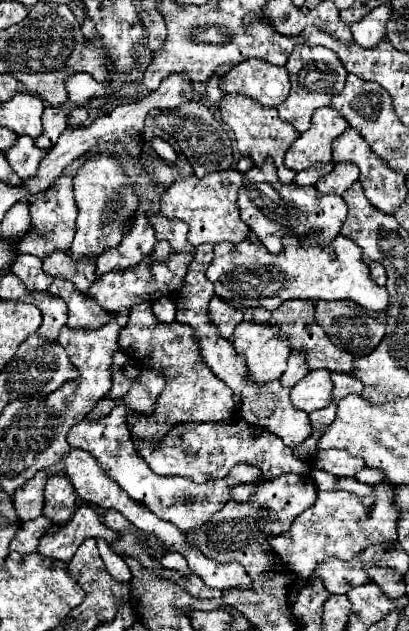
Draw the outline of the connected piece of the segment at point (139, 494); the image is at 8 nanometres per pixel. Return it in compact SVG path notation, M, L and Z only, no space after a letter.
M125 404L115 406L107 416L91 420L91 418L83 418L79 424L71 426L71 432L67 434L67 442L73 448L83 448L87 452L91 452L99 464L103 464L103 468L107 470L107 474L137 502L145 504L155 516L159 516L161 520L173 522L179 530L183 532L193 532L203 528L209 518L215 514L215 504L225 504L231 500L231 492L227 486L237 484L237 482L255 482L255 478L259 476L259 470L247 466L247 464L239 464L235 466L227 480L221 482L207 482L207 484L195 484L191 480L183 480L179 476L155 476L151 472L151 468L147 468L147 464L143 464L143 460L139 458L137 450L133 448L131 442L131 434L125 426L125 416L127 416L129 408Z

